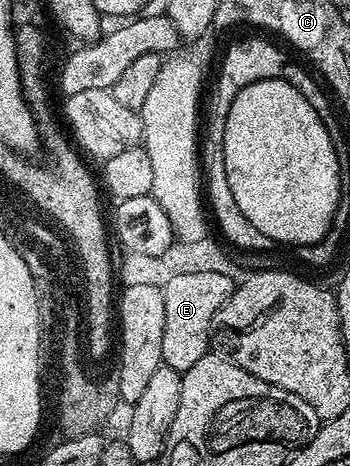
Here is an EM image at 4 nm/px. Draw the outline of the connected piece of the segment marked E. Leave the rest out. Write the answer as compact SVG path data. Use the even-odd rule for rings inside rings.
M187 273L167 280L164 295L164 333L162 362L165 366L185 373L211 350L210 326L212 317L228 301L234 291L235 280L221 273Z

